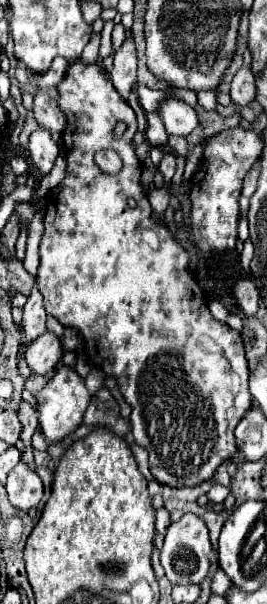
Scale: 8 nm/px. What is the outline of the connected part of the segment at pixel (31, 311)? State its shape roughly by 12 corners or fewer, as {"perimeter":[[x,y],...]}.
{"perimeter":[[35,279],[24,310],[28,342],[46,332],[46,310]]}

